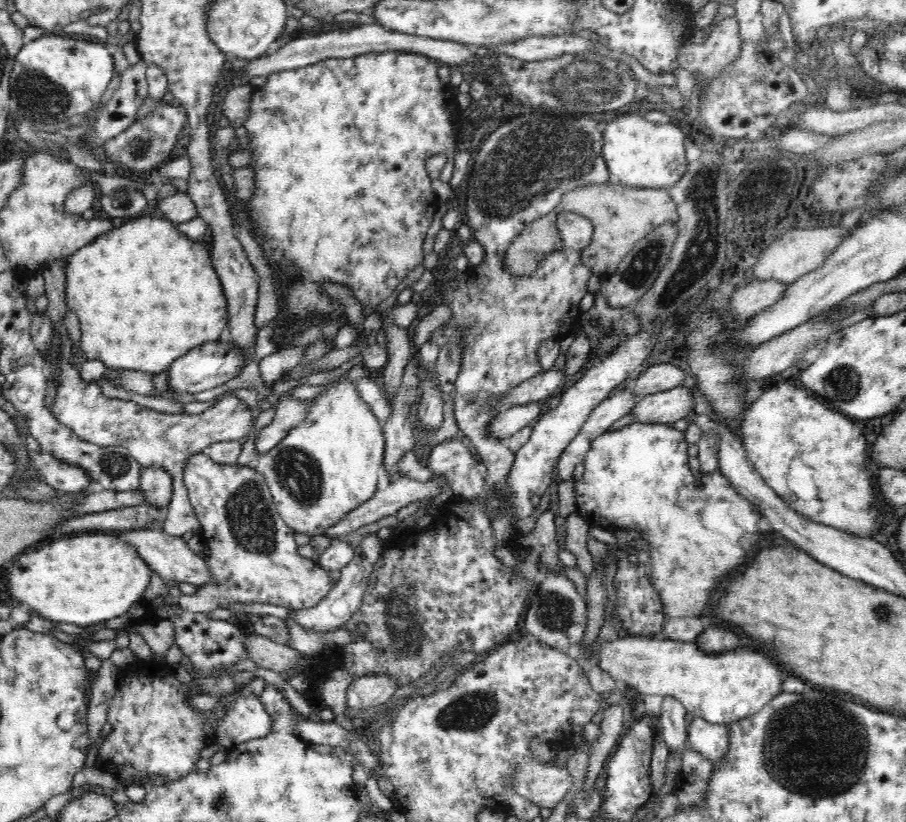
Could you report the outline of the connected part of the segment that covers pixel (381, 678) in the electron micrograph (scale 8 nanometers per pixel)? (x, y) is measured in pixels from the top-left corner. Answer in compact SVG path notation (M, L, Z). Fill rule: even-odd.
M384 672L370 674L354 679L347 688L347 708L354 711L368 711L377 706L384 705L392 700L395 692L402 687L401 682L395 676Z

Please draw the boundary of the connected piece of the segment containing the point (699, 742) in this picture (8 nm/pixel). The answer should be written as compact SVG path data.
M695 717L693 723L696 724L696 729L690 733L691 748L703 754L704 758L709 758L711 762L722 761L729 750L726 724L712 724L700 717Z

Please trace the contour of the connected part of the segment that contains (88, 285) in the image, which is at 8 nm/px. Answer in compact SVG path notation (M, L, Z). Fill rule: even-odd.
M140 215L134 221L122 223L117 227L112 227L106 232L102 232L86 243L80 250L68 258L66 269L65 301L68 311L74 312L81 324L81 350L86 354L88 360L101 360L107 368L124 368L128 370L141 370L142 372L164 372L166 368L186 354L188 350L204 344L204 342L214 342L226 336L228 309L224 289L218 278L218 273L213 266L210 251L202 242L194 241L185 235L184 231L178 230L170 220L162 218L152 218L152 216Z

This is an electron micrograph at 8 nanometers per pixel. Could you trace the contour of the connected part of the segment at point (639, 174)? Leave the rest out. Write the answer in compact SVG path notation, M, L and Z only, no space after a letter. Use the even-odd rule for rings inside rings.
M636 114L606 123L601 149L612 183L638 189L669 189L687 171L684 134L675 124L657 124Z

